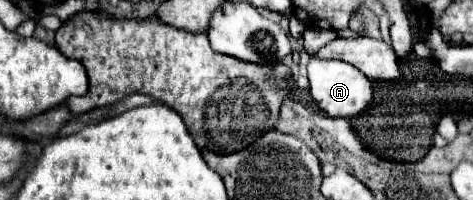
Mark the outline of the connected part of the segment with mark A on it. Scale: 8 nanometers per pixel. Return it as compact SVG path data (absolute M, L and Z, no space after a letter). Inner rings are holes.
M311 57L309 65L309 91L311 97L315 99L315 103L329 115L329 117L351 117L361 113L371 97L373 97L373 85L371 81L353 65L343 63L343 61L335 61L335 59L317 59Z

